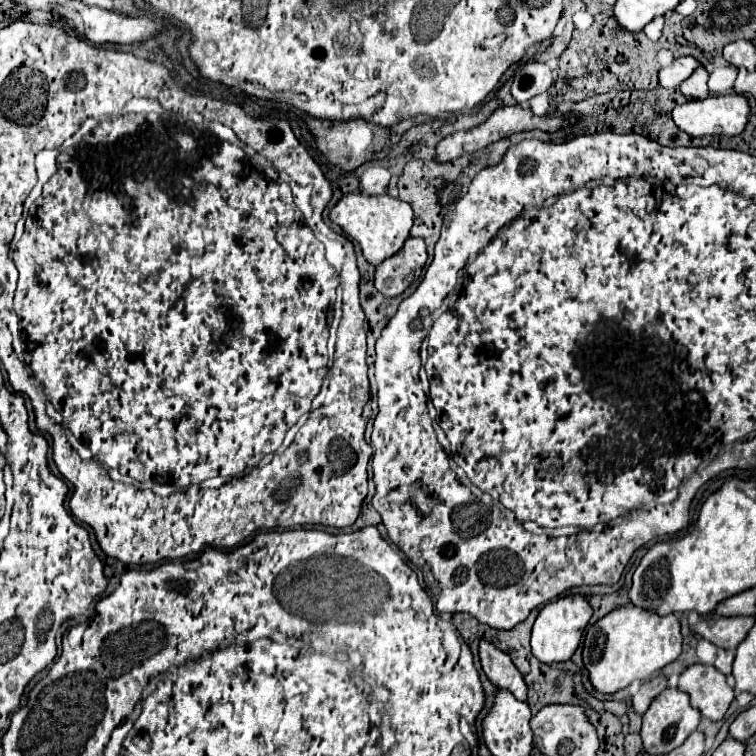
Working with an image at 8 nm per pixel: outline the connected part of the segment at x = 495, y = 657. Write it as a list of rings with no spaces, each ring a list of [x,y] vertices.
[[[484,639],[478,645],[478,655],[482,669],[486,677],[496,685],[496,687],[506,687],[512,691],[512,695],[520,701],[526,701],[526,683],[520,675],[520,671],[514,667],[510,657],[504,651],[498,651],[492,643],[486,643]]]

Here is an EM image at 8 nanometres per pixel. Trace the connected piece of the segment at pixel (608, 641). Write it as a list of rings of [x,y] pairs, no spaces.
[[[620,605],[586,629],[584,665],[592,685],[602,693],[614,693],[628,687],[634,679],[648,681],[664,665],[672,663],[682,651],[680,621],[676,615],[654,615],[640,607]]]

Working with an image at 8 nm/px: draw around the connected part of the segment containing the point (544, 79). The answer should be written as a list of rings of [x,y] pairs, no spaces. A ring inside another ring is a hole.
[[[530,61],[516,71],[512,81],[512,95],[518,103],[522,103],[538,93],[546,93],[552,87],[552,83],[554,83],[554,75],[548,69],[548,65]]]

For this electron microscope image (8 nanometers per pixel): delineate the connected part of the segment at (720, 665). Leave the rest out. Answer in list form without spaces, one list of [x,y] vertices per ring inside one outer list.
[[[718,649],[718,657],[716,657],[716,661],[714,661],[714,667],[728,677],[728,675],[732,673],[732,661],[734,661],[734,651]]]

